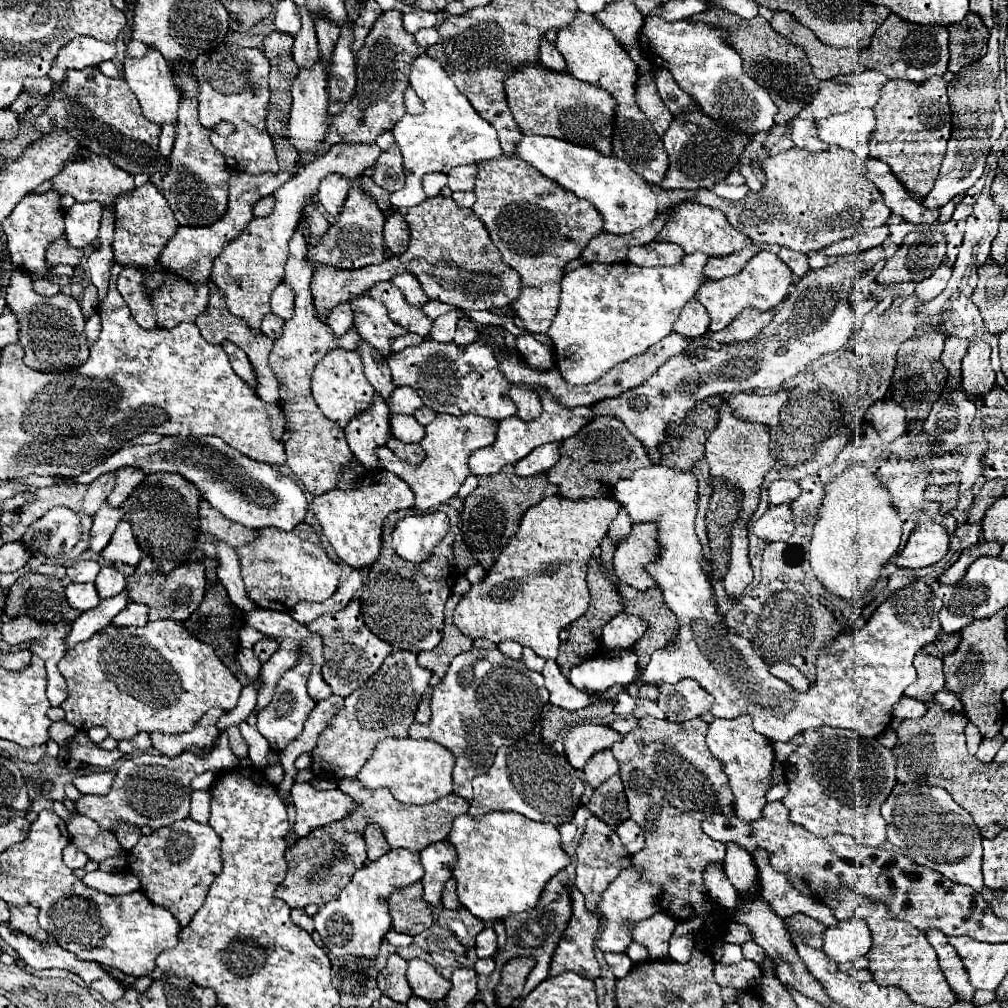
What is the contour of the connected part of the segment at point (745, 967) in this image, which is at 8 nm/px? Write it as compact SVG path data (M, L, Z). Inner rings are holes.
M741 960L737 964L715 964L713 974L719 986L731 986L731 988L753 988L761 978L761 970L751 960Z

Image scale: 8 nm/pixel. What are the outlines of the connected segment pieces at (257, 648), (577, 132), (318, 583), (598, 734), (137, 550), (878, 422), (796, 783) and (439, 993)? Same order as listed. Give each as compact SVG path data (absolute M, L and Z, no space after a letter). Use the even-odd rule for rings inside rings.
M263 640L263 642L257 642L257 644L253 646L253 652L255 652L257 660L259 660L261 664L265 664L265 662L269 660L269 656L273 656L273 654L277 652L277 648L279 648L279 644L277 644L275 640Z
M525 64L503 80L507 104L523 134L555 136L579 146L591 146L603 156L611 156L611 136L615 120L615 98L593 84L577 80L569 72L555 72L545 66ZM611 118L611 134L609 134Z
M301 522L291 532L279 528L261 528L257 538L239 548L237 554L249 598L265 610L289 612L301 600L325 602L329 596L333 596L339 584L341 566L325 554L319 536L307 522Z
M583 724L575 726L567 732L563 744L565 744L565 756L569 764L575 770L583 770L587 758L591 754L611 748L615 742L619 742L621 734L611 730L609 726L599 726L599 724Z
M121 520L117 524L117 530L111 538L111 542L103 548L101 556L111 562L111 564L129 564L129 566L137 566L141 556L143 556L143 550L137 542L137 536L133 532L133 528L129 526L127 520Z
M877 400L867 412L865 420L871 422L879 436L885 440L895 440L907 430L907 420L905 420L905 410L901 404L893 400Z
M811 728L803 732L803 744L787 758L783 768L785 780L789 782L789 794L783 798L783 804L791 810L789 820L793 824L803 826L819 838L825 838L829 834L851 834L865 846L881 846L885 842L885 822L879 808L897 784L895 756L875 738L863 738L849 728Z
M409 960L407 968L407 980L415 996L427 1000L427 1002L437 1002L443 1000L451 988L451 982L445 980L431 964L425 960Z

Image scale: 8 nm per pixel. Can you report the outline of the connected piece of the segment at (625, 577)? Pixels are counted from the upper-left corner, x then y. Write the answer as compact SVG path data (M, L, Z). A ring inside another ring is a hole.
M655 522L633 524L629 536L617 546L615 552L617 578L625 584L635 586L637 590L647 590L655 586L651 574L645 572L645 566L655 562L661 554L655 526Z

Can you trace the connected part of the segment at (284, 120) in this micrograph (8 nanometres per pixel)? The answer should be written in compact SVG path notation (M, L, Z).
M269 32L265 36L263 42L263 52L271 62L271 72L269 72L269 92L271 92L271 100L269 100L269 112L267 112L267 132L273 138L275 144L275 152L277 152L277 160L279 160L279 168L281 170L295 170L297 164L297 150L295 146L289 142L287 136L287 124L289 124L289 110L291 110L291 80L297 74L297 64L291 56L291 48L293 48L293 38L283 32Z

